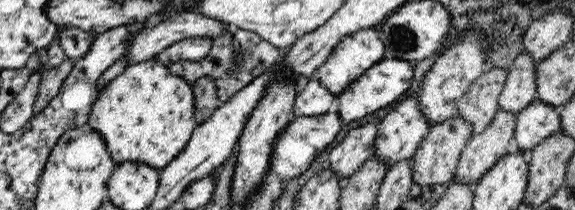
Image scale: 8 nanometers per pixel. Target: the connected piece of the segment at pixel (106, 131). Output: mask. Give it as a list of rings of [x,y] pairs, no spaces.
[[[148,60],[130,64],[124,73],[100,89],[98,99],[92,105],[88,126],[102,136],[114,163],[138,162],[162,171],[168,163],[180,155],[197,127],[194,105],[195,93],[192,85],[171,74],[170,70],[160,62]]]

